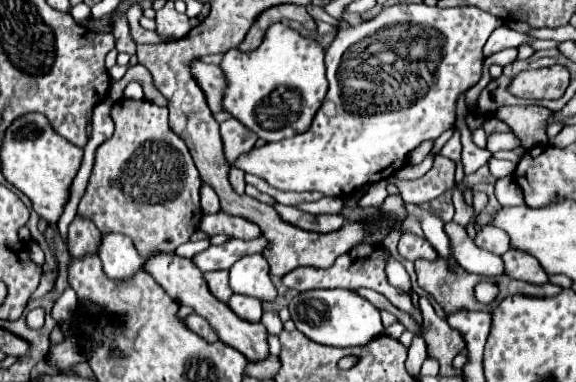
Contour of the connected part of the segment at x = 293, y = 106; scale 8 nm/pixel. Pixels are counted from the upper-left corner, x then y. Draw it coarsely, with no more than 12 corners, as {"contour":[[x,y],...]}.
{"contour":[[275,21],[219,67],[221,107],[265,141],[309,129],[327,93],[315,39]]}

